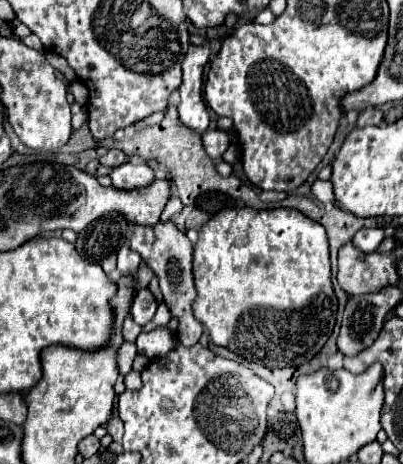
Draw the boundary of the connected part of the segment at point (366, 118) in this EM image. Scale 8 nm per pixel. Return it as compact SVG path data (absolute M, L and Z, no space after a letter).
M367 107L359 113L357 127L367 127L367 125L379 125L383 121L383 113L377 107Z

